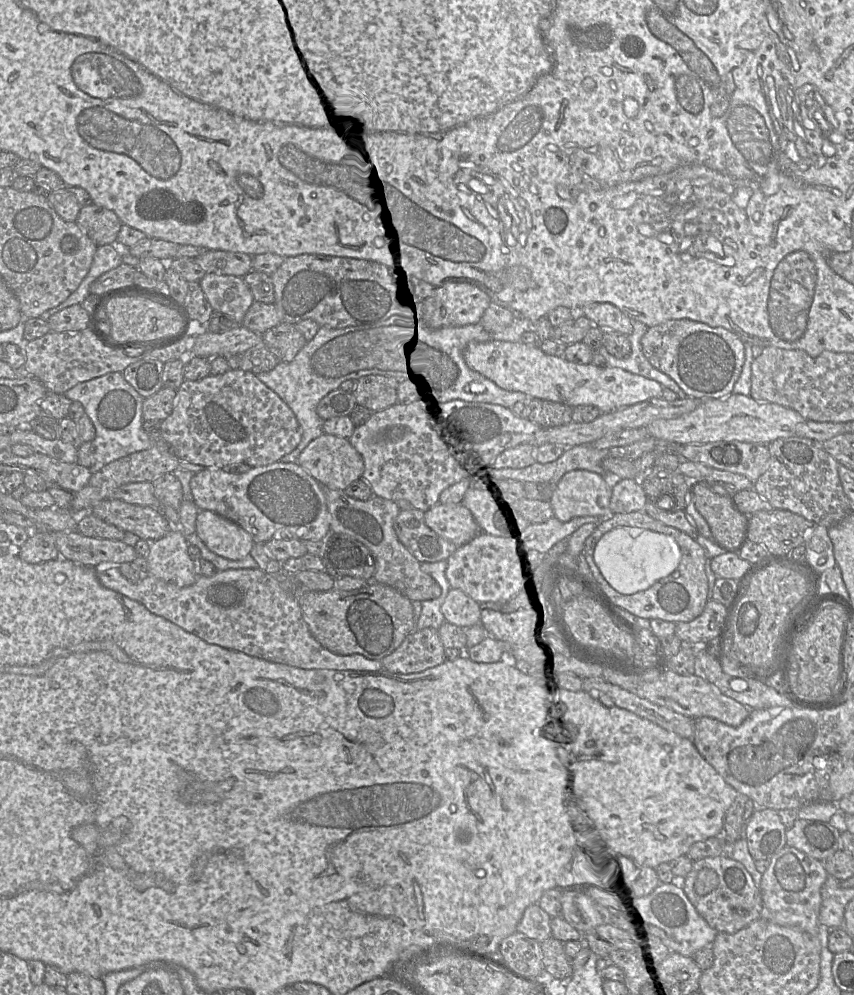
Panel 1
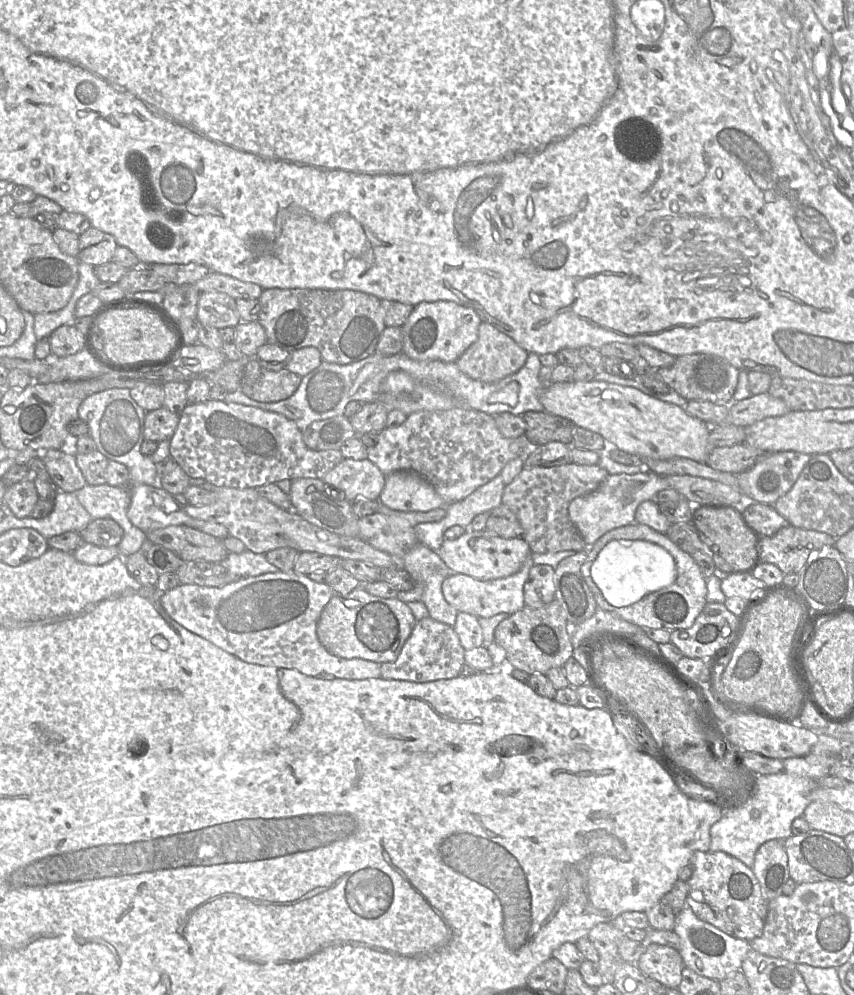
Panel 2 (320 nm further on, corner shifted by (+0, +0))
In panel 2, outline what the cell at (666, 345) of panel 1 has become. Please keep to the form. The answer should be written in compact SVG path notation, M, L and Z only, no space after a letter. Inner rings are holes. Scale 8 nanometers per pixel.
M700 353L678 356L673 365L659 368L657 372L671 389L688 401L710 401L727 405L732 402L739 376L739 369L725 359Z

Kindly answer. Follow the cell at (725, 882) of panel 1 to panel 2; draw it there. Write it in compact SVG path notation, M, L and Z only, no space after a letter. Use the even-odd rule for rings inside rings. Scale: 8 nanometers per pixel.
M696 851L691 857L692 874L687 881L686 904L694 914L729 936L751 941L760 937L768 902L751 868L725 852Z

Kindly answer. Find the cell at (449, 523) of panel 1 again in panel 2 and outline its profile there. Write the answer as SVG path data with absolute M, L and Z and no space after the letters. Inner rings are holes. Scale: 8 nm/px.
M466 531L456 539L444 539L438 550L440 558L454 573L481 581L505 578L516 573L531 553L529 545L522 537L505 539L490 536L485 531Z

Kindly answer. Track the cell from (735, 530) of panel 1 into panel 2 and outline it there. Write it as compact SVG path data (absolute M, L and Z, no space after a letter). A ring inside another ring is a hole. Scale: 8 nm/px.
M700 507L695 522L731 566L731 572L748 572L756 563L756 541L733 509Z

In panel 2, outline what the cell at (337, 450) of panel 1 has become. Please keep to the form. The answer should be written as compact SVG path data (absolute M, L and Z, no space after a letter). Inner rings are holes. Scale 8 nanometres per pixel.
M344 458L322 480L342 490L348 501L357 498L379 500L386 475L369 459Z

